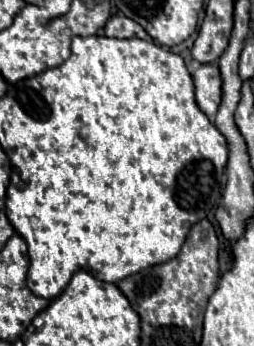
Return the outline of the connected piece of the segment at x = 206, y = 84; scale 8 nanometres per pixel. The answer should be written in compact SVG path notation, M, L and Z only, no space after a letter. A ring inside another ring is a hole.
M205 63L193 73L193 79L195 79L197 105L213 121L215 113L219 109L219 103L221 103L221 93L223 93L221 91L223 81L221 81L219 67L215 63Z

